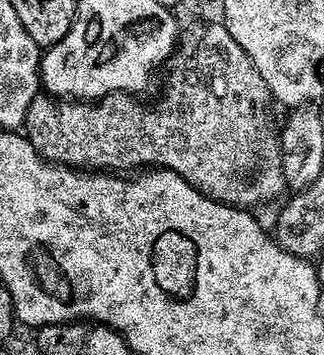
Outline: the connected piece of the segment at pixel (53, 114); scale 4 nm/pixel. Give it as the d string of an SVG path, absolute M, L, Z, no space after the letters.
M223 21L216 22L196 22L193 26L188 26L179 31L178 41L175 51L166 63L168 70L168 83L164 86L164 91L160 94L160 99L153 106L143 106L139 102L139 97L133 96L128 92L117 92L115 94L105 94L99 100L57 100L52 96L37 96L30 104L30 108L24 117L23 133L34 144L34 148L39 154L47 158L50 162L59 162L62 166L71 166L73 168L91 168L96 172L136 172L141 168L163 168L172 170L182 180L189 182L198 192L202 192L206 197L214 199L216 202L225 202L227 206L237 208L253 208L259 202L268 202L271 198L276 198L280 193L285 193L286 187L283 180L283 168L280 166L281 146L278 137L278 130L272 127L272 118L268 115L268 102L270 95L262 76L254 68L250 56L230 36L230 32L224 27Z

